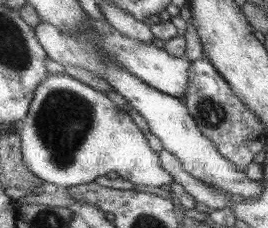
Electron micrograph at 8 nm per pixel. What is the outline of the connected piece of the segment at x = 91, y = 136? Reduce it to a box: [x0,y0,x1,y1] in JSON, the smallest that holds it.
[17,72,173,188]

